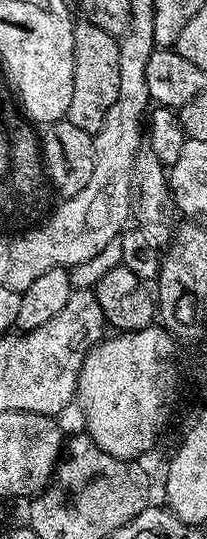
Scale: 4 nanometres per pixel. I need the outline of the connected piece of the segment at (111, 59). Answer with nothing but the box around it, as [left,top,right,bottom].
[66,21,120,133]

